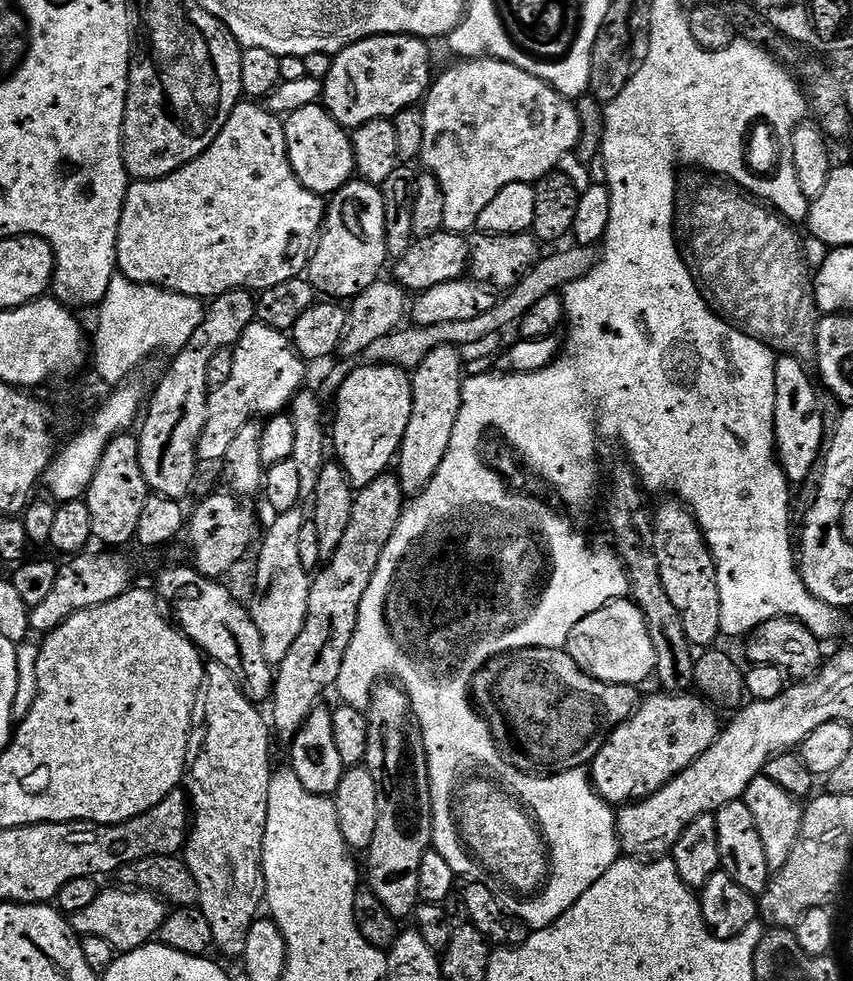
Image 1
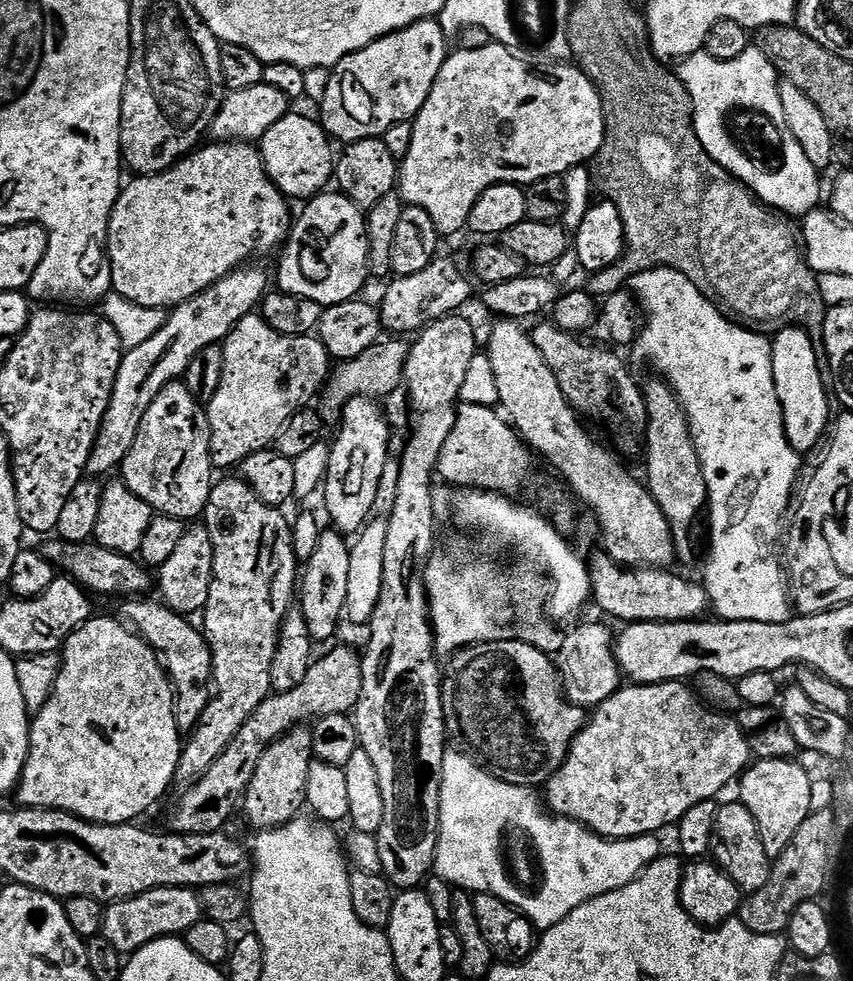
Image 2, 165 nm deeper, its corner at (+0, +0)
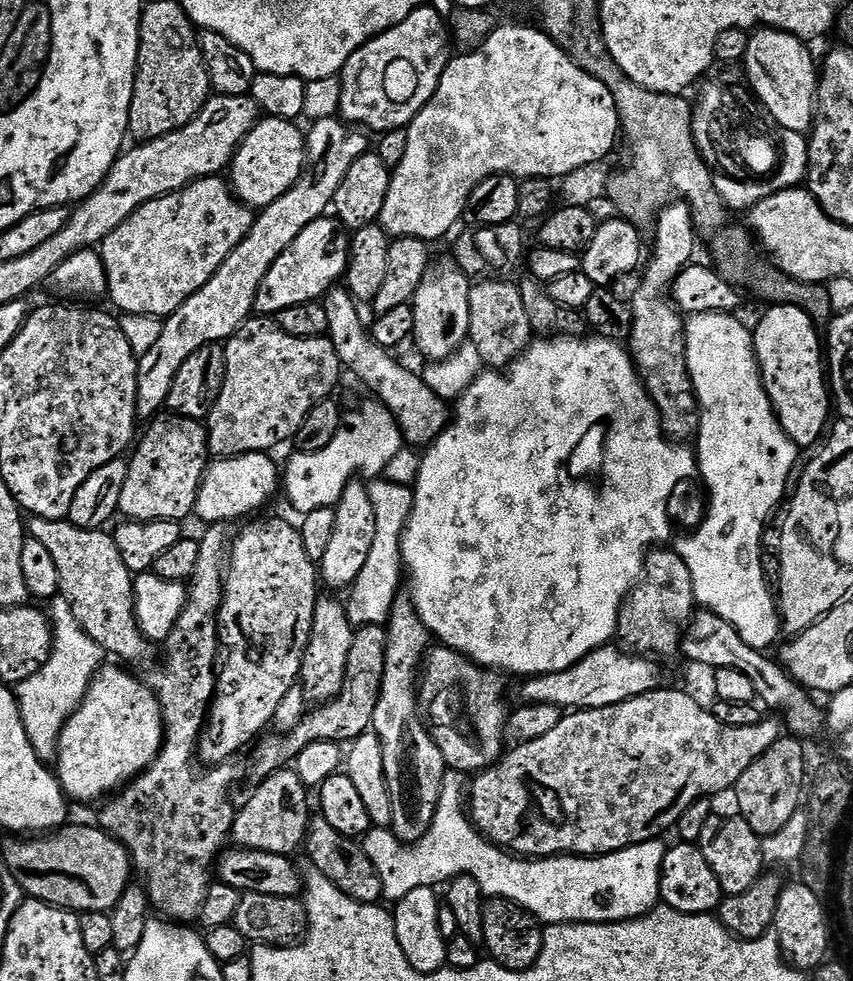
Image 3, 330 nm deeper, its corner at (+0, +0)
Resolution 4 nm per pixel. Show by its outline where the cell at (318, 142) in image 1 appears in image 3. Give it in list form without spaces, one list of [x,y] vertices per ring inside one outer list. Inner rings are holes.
[[[264,118],[249,130],[248,136],[241,141],[230,165],[230,183],[233,192],[239,196],[242,203],[247,204],[253,210],[263,210],[282,198],[286,190],[295,186],[300,178],[300,173],[306,167],[306,136],[303,131],[295,128],[296,124],[291,119]]]

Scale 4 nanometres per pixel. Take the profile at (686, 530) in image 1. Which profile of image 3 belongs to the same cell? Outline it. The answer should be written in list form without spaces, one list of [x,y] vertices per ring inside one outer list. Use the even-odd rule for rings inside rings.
[[[672,202],[667,206],[661,207],[659,209],[660,217],[656,220],[656,237],[652,240],[652,257],[647,257],[646,263],[643,265],[642,273],[644,272],[644,277],[640,280],[640,285],[636,288],[636,293],[630,296],[630,303],[632,305],[632,313],[634,314],[634,326],[632,327],[632,338],[630,341],[630,355],[633,362],[636,364],[636,372],[640,375],[640,379],[644,381],[646,390],[650,394],[650,398],[654,402],[654,406],[660,412],[660,425],[664,428],[664,434],[669,440],[673,442],[688,442],[693,439],[699,433],[700,430],[700,404],[696,400],[696,391],[692,385],[692,379],[690,378],[690,370],[688,369],[688,359],[686,358],[686,334],[684,333],[684,326],[686,323],[685,317],[682,315],[679,308],[676,307],[676,301],[672,299],[670,293],[672,290],[672,283],[679,278],[684,272],[685,268],[689,264],[693,263],[694,257],[692,256],[696,252],[696,239],[698,239],[698,233],[696,231],[696,226],[692,222],[692,209],[688,207],[687,204],[683,202]]]

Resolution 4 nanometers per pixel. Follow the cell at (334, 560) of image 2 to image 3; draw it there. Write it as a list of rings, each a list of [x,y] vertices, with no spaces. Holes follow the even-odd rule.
[[[321,595],[313,616],[313,628],[310,630],[309,646],[304,655],[300,680],[307,699],[313,705],[323,706],[339,697],[348,681],[348,663],[350,646],[354,646],[356,632],[348,617],[347,607],[332,596]]]

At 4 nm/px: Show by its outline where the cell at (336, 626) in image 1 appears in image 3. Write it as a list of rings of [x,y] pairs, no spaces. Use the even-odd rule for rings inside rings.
[[[294,770],[273,772],[255,785],[256,793],[239,805],[231,839],[239,847],[262,850],[283,856],[295,853],[295,848],[305,843],[310,827],[308,796],[310,790]]]

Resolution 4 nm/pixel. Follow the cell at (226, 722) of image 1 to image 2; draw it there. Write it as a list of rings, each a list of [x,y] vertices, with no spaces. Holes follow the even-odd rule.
[[[128,598],[123,601],[119,615],[142,637],[156,655],[160,657],[169,680],[172,682],[176,705],[174,714],[176,724],[182,730],[195,729],[200,723],[200,716],[206,710],[214,695],[214,679],[212,673],[212,651],[205,633],[192,625],[187,616],[179,616],[173,608],[159,599]]]

